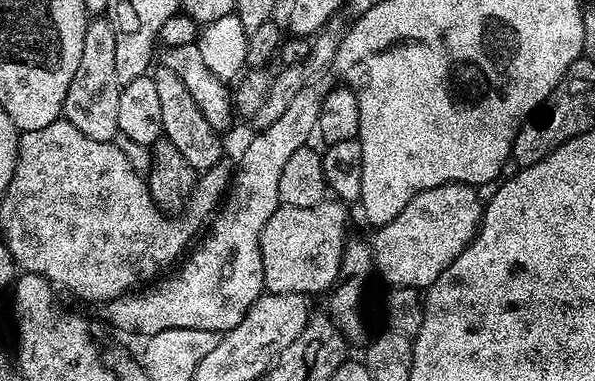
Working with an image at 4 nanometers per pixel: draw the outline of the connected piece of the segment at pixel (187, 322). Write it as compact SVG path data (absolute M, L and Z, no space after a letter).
M314 83L304 86L293 98L292 103L285 108L284 115L276 119L267 129L257 130L253 134L255 137L243 147L242 158L239 159L238 165L236 161L224 204L217 210L209 226L210 234L207 235L206 242L190 258L187 256L181 262L182 270L167 281L159 280L158 289L150 289L147 293L131 291L105 302L106 317L116 328L123 329L126 333L144 333L143 335L158 333L166 328L214 329L218 333L225 334L236 328L240 319L244 319L244 315L264 293L266 276L262 262L262 232L268 219L272 219L272 215L280 208L278 192L280 175L284 175L284 163L288 163L288 159L295 151L300 151L300 147L308 144L311 140L309 137L313 138L318 128L323 90L317 89L316 86Z

